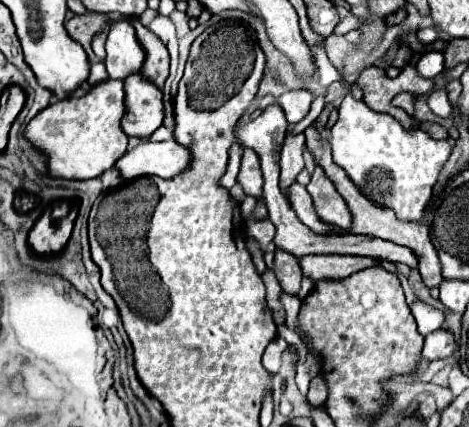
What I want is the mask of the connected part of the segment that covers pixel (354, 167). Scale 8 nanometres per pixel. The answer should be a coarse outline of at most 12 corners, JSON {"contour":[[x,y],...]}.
{"contour":[[344,95],[334,163],[420,221],[452,153]]}

